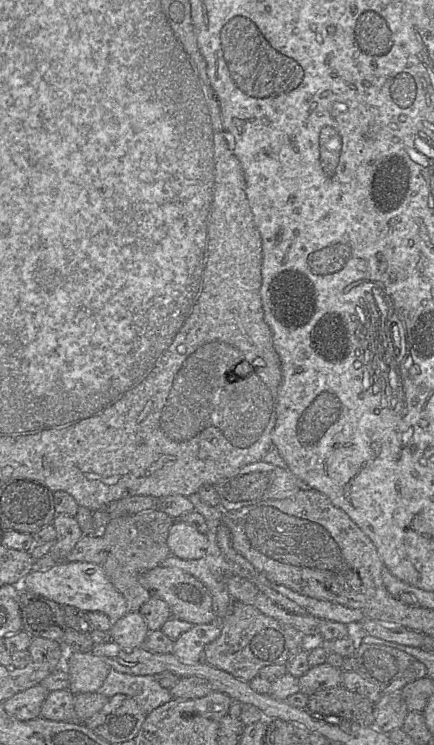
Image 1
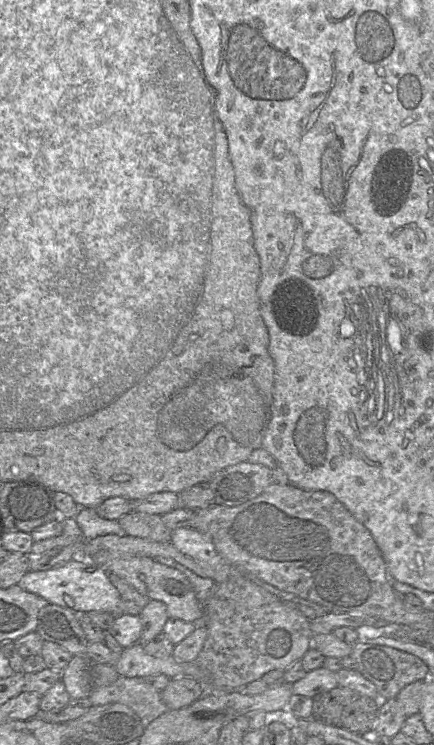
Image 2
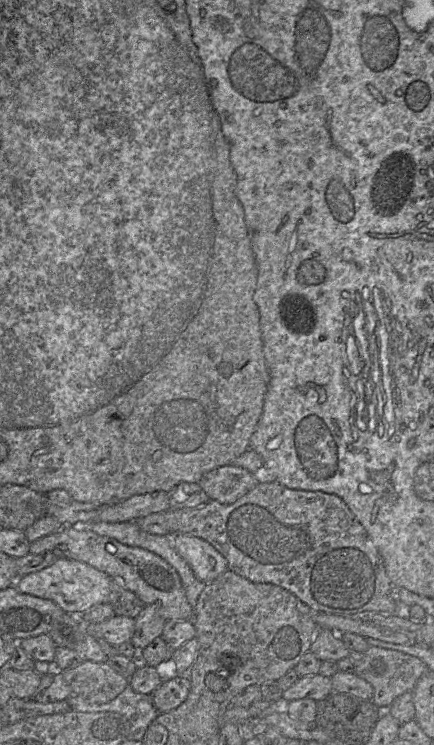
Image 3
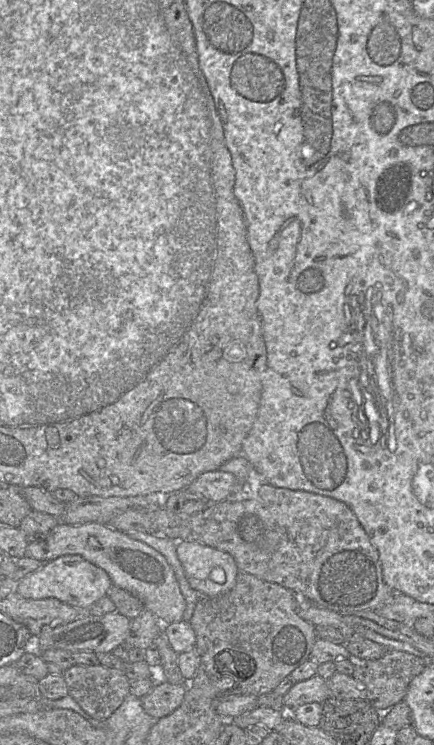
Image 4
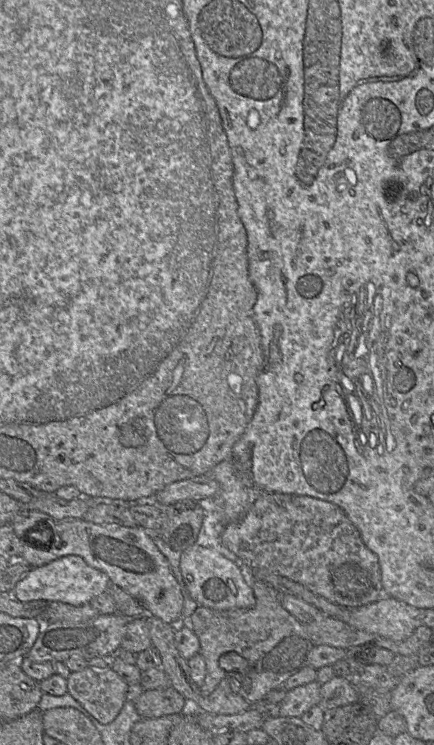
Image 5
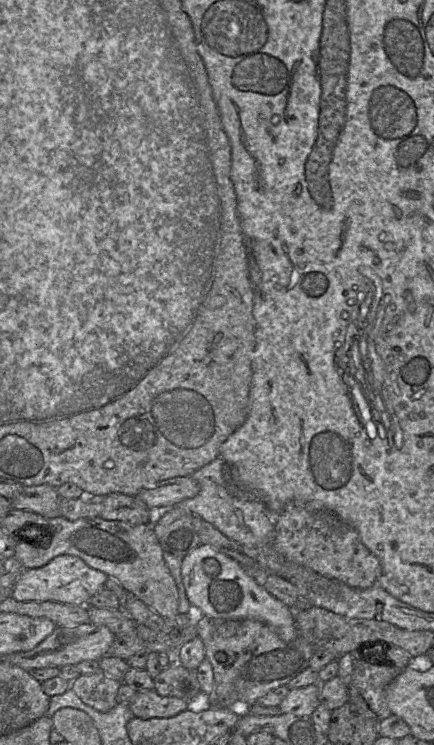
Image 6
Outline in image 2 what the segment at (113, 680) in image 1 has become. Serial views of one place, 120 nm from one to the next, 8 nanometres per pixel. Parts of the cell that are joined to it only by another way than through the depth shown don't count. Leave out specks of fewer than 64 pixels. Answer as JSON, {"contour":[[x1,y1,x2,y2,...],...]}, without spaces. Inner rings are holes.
{"contour":[[120,676,109,686,93,688,89,697,93,706,121,703,132,709,145,729,153,720,169,711,158,691,143,678]]}

